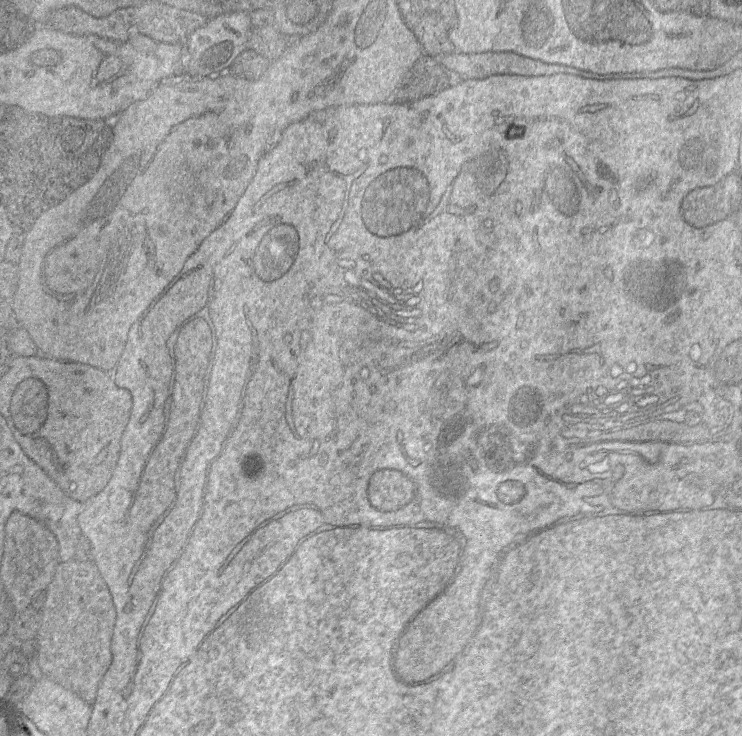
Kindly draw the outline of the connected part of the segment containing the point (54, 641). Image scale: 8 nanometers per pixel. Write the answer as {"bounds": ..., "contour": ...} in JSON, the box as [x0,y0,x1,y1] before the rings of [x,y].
{"bounds":[37,561,116,705],"contour":[[[60,561],[47,589],[37,633],[38,662],[47,676],[93,705],[111,661],[116,609],[106,582],[93,561]]]}

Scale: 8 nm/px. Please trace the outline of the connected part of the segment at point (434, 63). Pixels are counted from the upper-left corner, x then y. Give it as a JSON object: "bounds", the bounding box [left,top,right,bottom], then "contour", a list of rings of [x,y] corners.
{"bounds":[396,55,462,102],"contour":[[[422,55],[406,73],[396,92],[396,102],[416,101],[458,84],[462,78],[434,56]]]}

